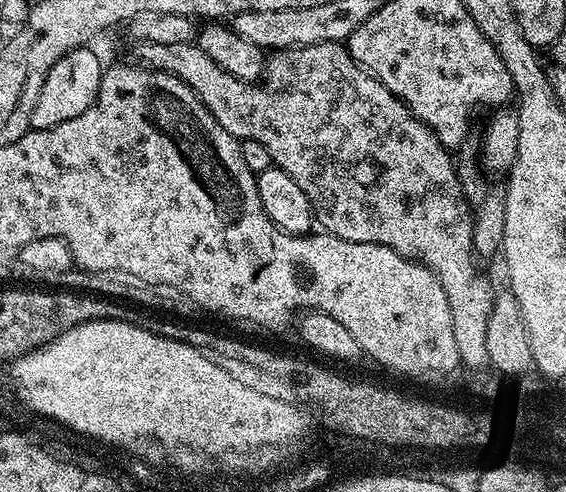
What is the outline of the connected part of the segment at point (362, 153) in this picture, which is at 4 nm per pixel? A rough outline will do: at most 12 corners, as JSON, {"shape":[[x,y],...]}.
{"shape":[[141,43],[315,223],[442,282],[461,365],[494,291],[453,153],[343,43],[258,82]]}

